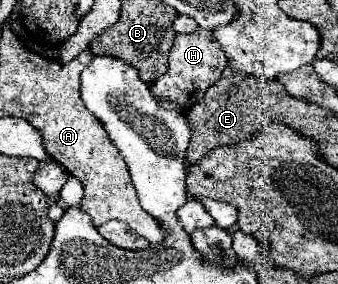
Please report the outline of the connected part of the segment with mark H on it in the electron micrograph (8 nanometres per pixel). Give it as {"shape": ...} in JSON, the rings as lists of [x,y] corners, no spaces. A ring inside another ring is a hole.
{"shape":[[[199,28],[195,34],[177,34],[169,52],[169,70],[153,82],[153,96],[181,104],[183,110],[189,110],[193,104],[203,100],[207,88],[221,78],[225,66],[227,58],[211,32]]]}

